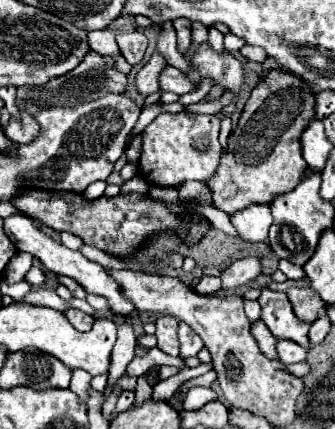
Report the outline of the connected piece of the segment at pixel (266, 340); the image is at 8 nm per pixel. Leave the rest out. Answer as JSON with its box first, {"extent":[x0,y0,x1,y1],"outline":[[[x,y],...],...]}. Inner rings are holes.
{"extent":[252,320,278,360],"outline":[[[262,320],[252,326],[252,336],[256,338],[260,352],[262,352],[266,358],[278,360],[278,354],[276,354],[276,338],[272,336],[272,332],[268,332],[268,328],[264,328]]]}

